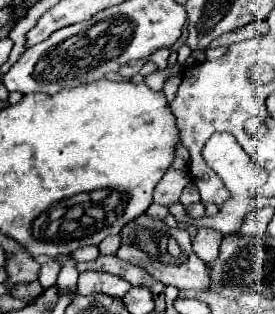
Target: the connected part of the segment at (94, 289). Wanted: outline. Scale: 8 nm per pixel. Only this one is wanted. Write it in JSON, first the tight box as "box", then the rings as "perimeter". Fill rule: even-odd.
{"box":[78,271,130,297],"perimeter":[[[84,271],[78,279],[78,291],[80,295],[92,295],[92,293],[104,293],[110,297],[122,297],[128,293],[130,285],[112,273],[100,273],[100,271]]]}

